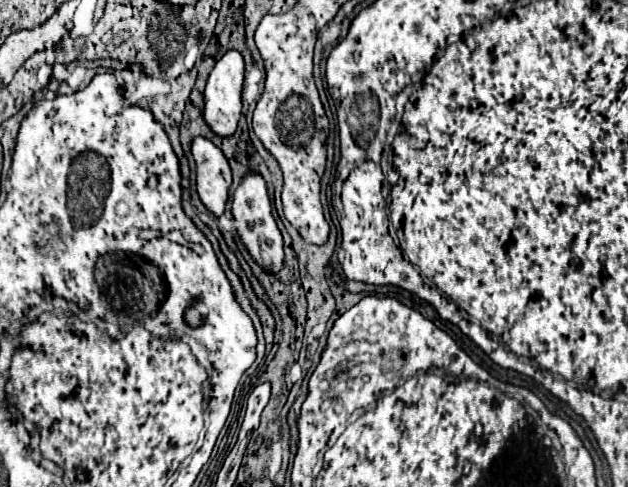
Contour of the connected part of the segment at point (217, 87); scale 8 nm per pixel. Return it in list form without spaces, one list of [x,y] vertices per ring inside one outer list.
[[[229,49],[213,67],[207,85],[205,85],[205,121],[219,137],[229,137],[237,129],[237,121],[241,117],[241,89],[243,89],[245,61],[239,51]]]

